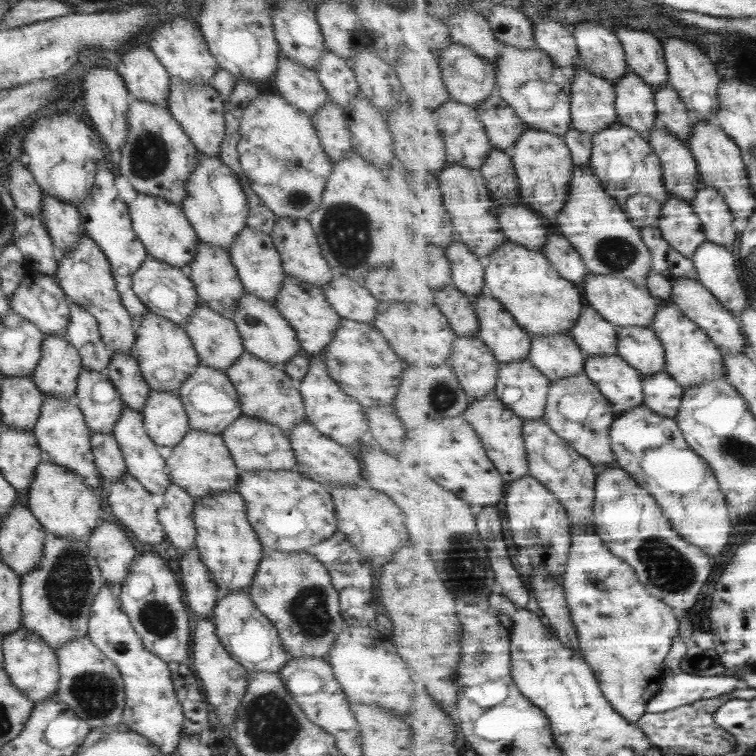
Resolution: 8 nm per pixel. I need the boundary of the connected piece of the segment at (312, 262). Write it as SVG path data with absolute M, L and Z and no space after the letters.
M287 216L277 218L269 235L281 256L285 274L295 276L303 282L319 286L322 289L333 279L335 272L328 266L325 256L322 256L319 242L308 219L294 219Z

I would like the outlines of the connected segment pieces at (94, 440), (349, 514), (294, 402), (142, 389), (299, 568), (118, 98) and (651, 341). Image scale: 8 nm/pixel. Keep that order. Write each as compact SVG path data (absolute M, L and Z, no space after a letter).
M91 433L91 446L95 466L106 484L116 482L124 476L124 473L127 472L125 459L122 457L122 450L112 433Z
M367 484L353 486L332 486L329 493L335 506L337 530L343 532L370 562L386 561L396 550L409 543L405 518L398 505L382 491L374 490Z
M244 350L238 361L225 371L225 376L234 385L238 394L241 414L264 420L283 431L290 430L305 420L305 404L292 379L285 374L283 367L276 367L259 360Z
M112 354L110 364L105 368L110 383L117 389L125 406L141 411L149 399L150 388L142 377L138 361L132 354Z
M263 548L262 554L248 590L250 599L270 619L283 648L291 657L327 659L334 641L348 625L343 619L338 591L331 583L327 568L309 551L280 552Z
M104 65L88 69L86 77L84 77L83 92L90 122L96 128L106 150L116 159L127 137L126 129L128 129L129 103L131 101L122 75L117 71L116 66L112 69Z
M620 327L618 354L645 376L658 374L667 368L666 346L654 328Z

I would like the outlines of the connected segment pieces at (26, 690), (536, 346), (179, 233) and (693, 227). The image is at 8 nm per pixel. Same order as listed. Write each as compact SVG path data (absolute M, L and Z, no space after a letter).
M23 624L18 630L4 634L2 639L3 669L10 677L12 684L34 704L57 694L60 675L56 650L46 644L40 636L30 632Z
M573 334L534 335L530 358L554 382L585 372L588 356Z
M137 192L136 198L128 204L128 208L134 232L145 246L147 256L187 271L198 250L199 238L184 216L180 204L176 205L169 200Z
M672 195L666 203L659 226L664 238L688 258L695 257L708 239L705 224L692 202L680 196Z

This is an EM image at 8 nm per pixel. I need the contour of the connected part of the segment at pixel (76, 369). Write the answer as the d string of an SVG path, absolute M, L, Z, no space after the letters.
M44 335L41 358L30 378L44 396L74 399L82 369L78 350L62 335Z

